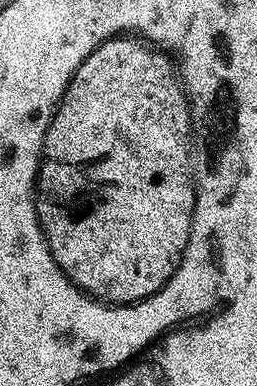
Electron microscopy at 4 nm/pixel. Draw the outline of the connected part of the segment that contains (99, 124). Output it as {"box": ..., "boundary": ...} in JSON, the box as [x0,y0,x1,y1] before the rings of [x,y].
{"box":[35,36,197,304],"boundary":[[[133,36],[108,38],[101,46],[96,46],[79,64],[79,68],[69,81],[69,87],[61,97],[41,144],[41,161],[35,183],[35,201],[37,204],[37,223],[41,225],[41,234],[49,246],[55,264],[66,274],[70,282],[84,290],[90,298],[106,304],[132,304],[150,298],[159,292],[171,280],[173,273],[185,255],[189,243],[189,233],[193,227],[193,209],[197,192],[195,174],[191,169],[191,119],[189,117],[189,99],[187,91],[179,77],[178,67],[168,53],[154,48],[144,40]]]}

